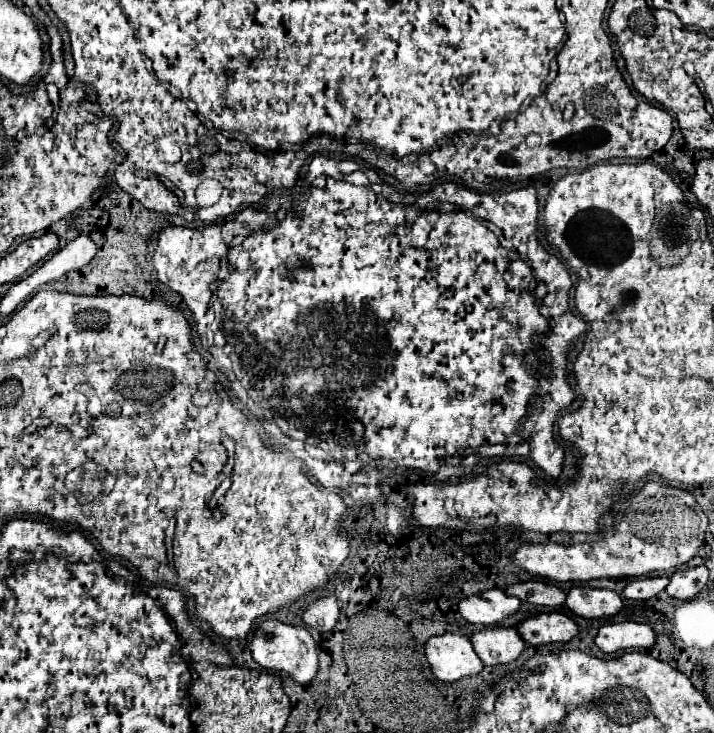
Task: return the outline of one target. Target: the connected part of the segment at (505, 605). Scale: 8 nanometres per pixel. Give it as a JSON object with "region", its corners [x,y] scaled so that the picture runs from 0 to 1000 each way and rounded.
{"region":[[[683,804],[658,814],[650,814],[641,825],[644,839],[655,850],[695,853],[706,842],[728,831],[728,817],[709,812],[703,804]]]}

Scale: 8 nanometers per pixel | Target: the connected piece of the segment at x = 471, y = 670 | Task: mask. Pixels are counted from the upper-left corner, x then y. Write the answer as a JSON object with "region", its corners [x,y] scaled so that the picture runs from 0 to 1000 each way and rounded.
{"region":[[[641,864],[602,869],[594,877],[594,894],[605,921],[616,929],[639,929],[675,915],[675,902],[664,891],[658,872]]]}

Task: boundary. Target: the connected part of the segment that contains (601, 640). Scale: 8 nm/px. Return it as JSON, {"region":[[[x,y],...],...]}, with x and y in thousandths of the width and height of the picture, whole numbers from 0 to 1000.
{"region":[[[888,847],[843,853],[835,866],[835,880],[846,891],[866,891],[882,883],[910,885],[916,874],[919,869],[913,855],[905,850],[888,850]]]}

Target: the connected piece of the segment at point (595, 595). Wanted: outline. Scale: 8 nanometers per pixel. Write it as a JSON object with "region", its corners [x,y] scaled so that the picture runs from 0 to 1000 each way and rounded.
{"region":[[[801,801],[793,812],[793,828],[818,844],[857,842],[871,831],[871,817],[852,804]]]}

